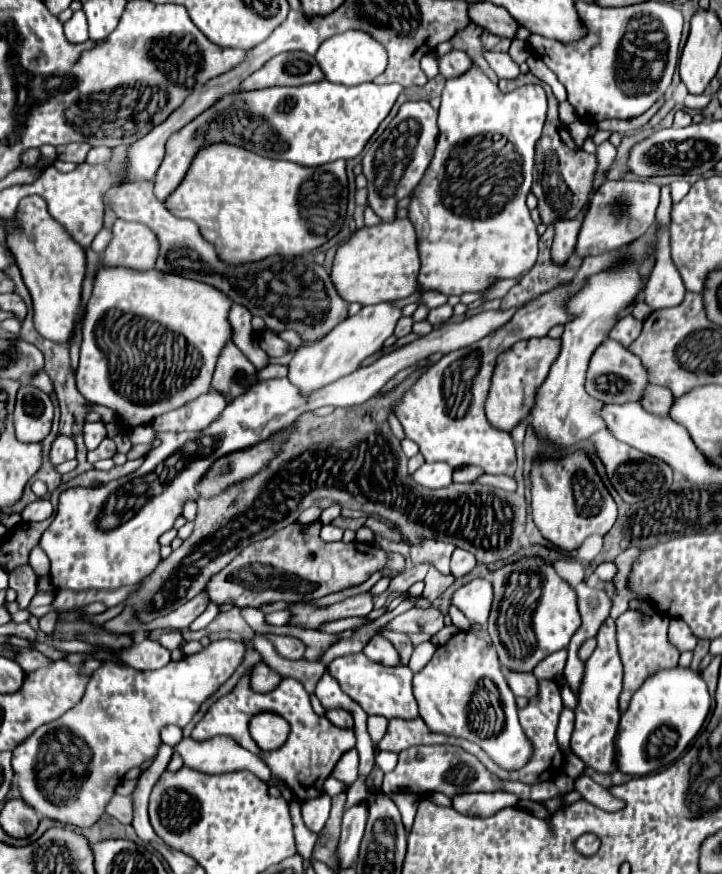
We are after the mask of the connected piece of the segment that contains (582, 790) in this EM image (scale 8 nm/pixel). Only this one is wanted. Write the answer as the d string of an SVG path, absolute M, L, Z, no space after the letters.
M581 774L577 780L575 780L575 790L591 804L599 806L601 810L607 810L607 812L615 812L619 808L623 808L623 802L617 800L615 796L611 796L603 786L599 786L597 782L593 782L587 774Z

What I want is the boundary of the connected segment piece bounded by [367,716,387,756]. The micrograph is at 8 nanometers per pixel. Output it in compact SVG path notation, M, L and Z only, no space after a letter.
M369 716L367 720L367 730L369 730L369 735L373 744L375 744L374 755L376 756L380 750L377 748L377 743L381 742L381 738L385 736L387 732L387 718L381 718L381 716Z

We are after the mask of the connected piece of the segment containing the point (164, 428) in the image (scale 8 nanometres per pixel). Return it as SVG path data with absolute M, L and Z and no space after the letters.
M211 390L209 394L191 400L187 406L159 416L155 422L151 422L151 426L157 432L201 432L221 416L225 406L227 400Z

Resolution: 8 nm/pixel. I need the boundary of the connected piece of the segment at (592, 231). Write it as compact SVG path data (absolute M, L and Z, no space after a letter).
M605 180L589 198L589 204L583 210L583 224L575 244L575 254L579 258L585 258L627 246L653 226L657 204L659 204L657 184L635 180Z

